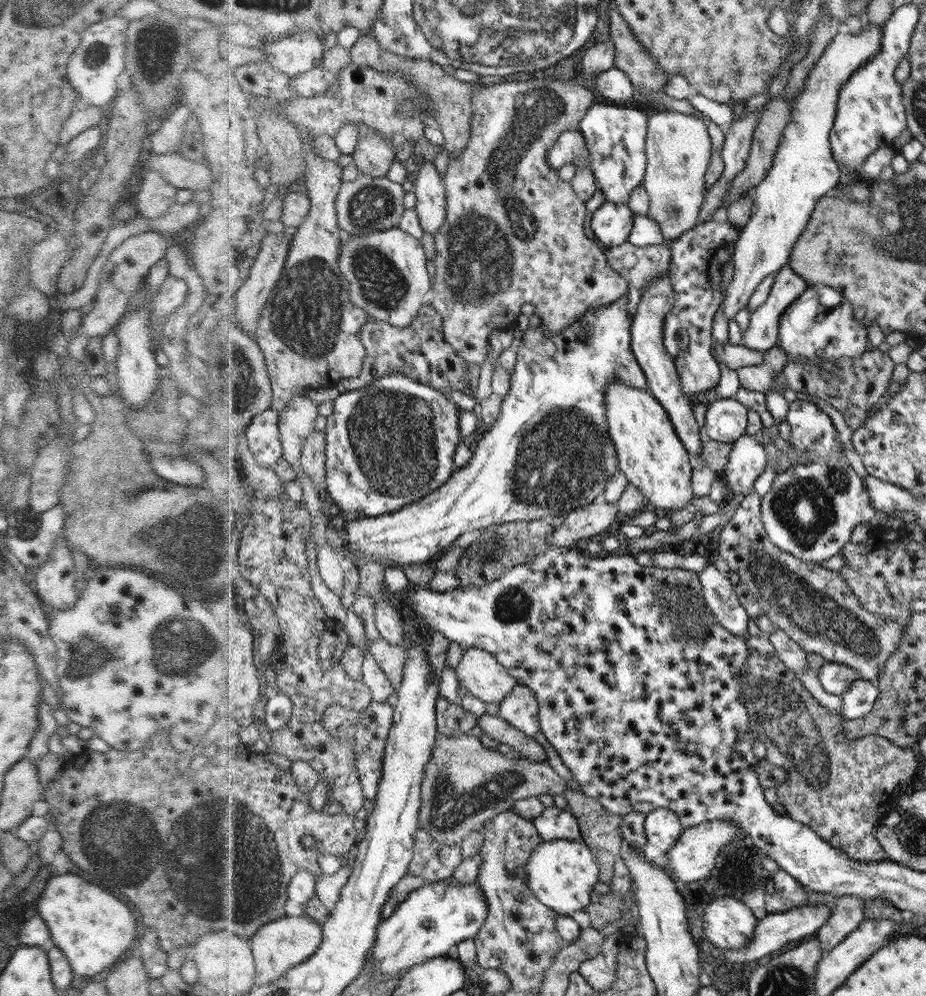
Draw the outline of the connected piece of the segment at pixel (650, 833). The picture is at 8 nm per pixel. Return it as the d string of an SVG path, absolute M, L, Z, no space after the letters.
M668 808L650 811L645 816L644 828L647 842L662 852L668 852L675 846L684 829L679 815Z

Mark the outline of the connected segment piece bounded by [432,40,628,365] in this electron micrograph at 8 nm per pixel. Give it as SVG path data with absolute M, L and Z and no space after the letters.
M612 40L602 43L596 42L582 56L582 69L580 72L574 75L573 78L570 78L569 81L545 79L545 69L536 71L534 74L535 79L519 81L521 72L518 72L515 75L512 74L512 76L503 76L505 82L485 85L473 94L472 138L470 144L462 156L451 160L449 169L445 173L449 198L447 208L448 218L442 230L435 236L437 253L434 262L437 271L433 288L437 292L437 296L432 303L440 311L442 318L444 318L444 336L446 336L446 342L451 342L469 363L483 364L486 360L486 352L489 352L488 336L490 336L490 332L494 328L512 324L518 318L520 306L524 302L530 302L530 304L534 305L535 312L541 318L541 324L545 326L547 332L550 332L554 336L566 330L570 323L581 319L588 311L610 306L610 304L622 299L624 295L628 295L627 280L621 277L620 273L616 272L616 269L608 266L608 262L606 262L607 256L602 254L602 250L598 248L598 244L594 242L594 238L590 240L584 234L584 218L586 218L586 206L584 206L584 202L574 194L571 184L559 176L558 169L550 165L547 161L548 153L555 146L561 134L565 130L578 129L582 117L595 102L596 94L593 90L593 84L595 84L594 74L607 71L609 68L614 67L615 62L616 45L612 43Z

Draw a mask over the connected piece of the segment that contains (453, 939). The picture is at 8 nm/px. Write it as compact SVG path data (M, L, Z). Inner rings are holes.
M452 878L419 888L398 908L394 916L380 923L380 934L376 946L367 956L365 970L371 964L381 974L380 977L390 980L429 960L452 954L458 944L480 934L490 912L478 880L470 885L462 885Z

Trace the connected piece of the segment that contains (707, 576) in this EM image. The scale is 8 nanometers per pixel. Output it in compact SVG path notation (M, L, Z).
M709 564L699 572L699 579L703 585L701 594L704 603L716 621L736 636L745 637L750 617L736 597L735 585L714 564Z

